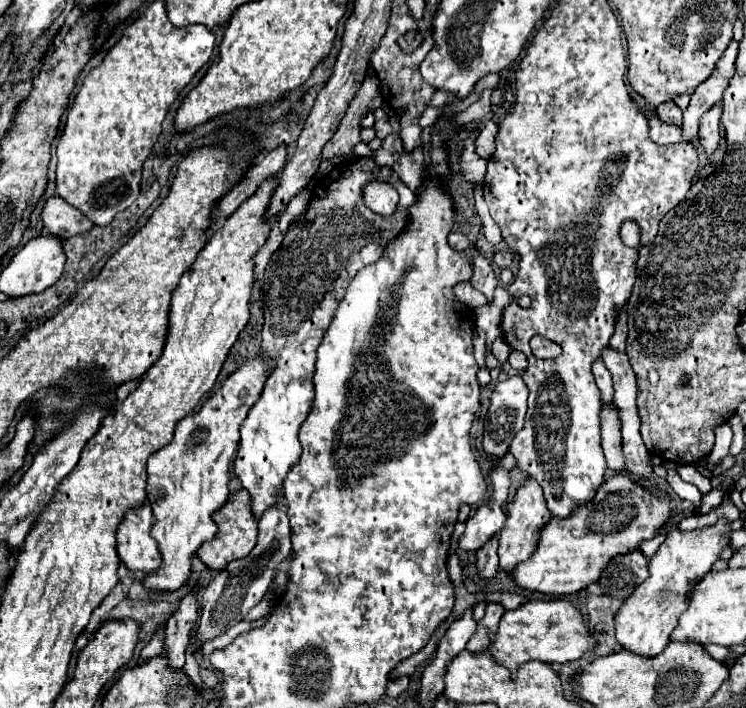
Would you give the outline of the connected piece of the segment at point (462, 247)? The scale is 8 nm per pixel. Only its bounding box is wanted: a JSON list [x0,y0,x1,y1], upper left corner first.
[448,231,470,251]

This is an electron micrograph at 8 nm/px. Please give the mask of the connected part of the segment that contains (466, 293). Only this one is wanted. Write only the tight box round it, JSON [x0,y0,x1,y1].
[454,283,486,309]

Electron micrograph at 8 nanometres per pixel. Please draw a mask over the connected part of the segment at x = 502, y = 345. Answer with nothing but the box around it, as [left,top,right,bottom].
[491,337,511,362]

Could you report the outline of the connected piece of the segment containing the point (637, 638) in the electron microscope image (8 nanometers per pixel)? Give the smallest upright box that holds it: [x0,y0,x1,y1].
[614,519,730,659]

